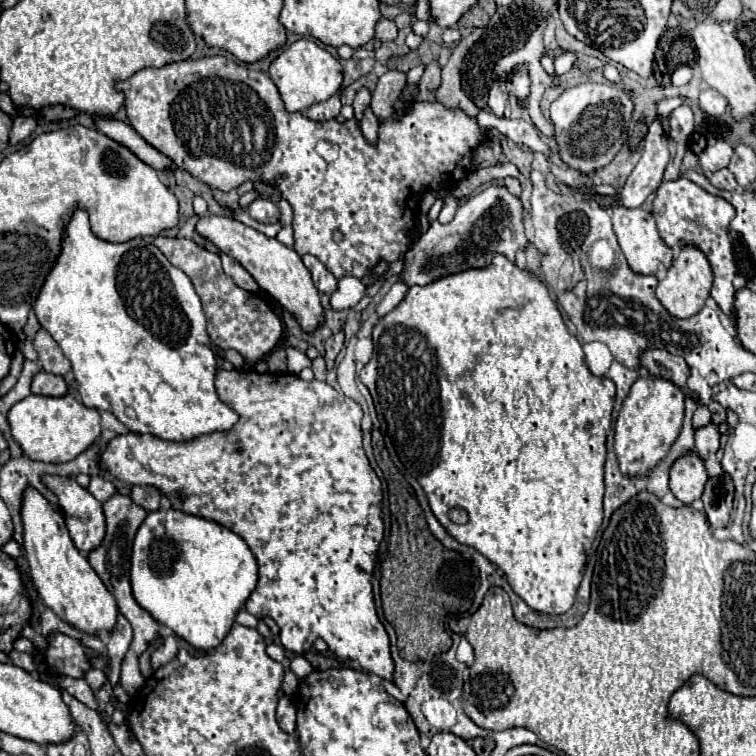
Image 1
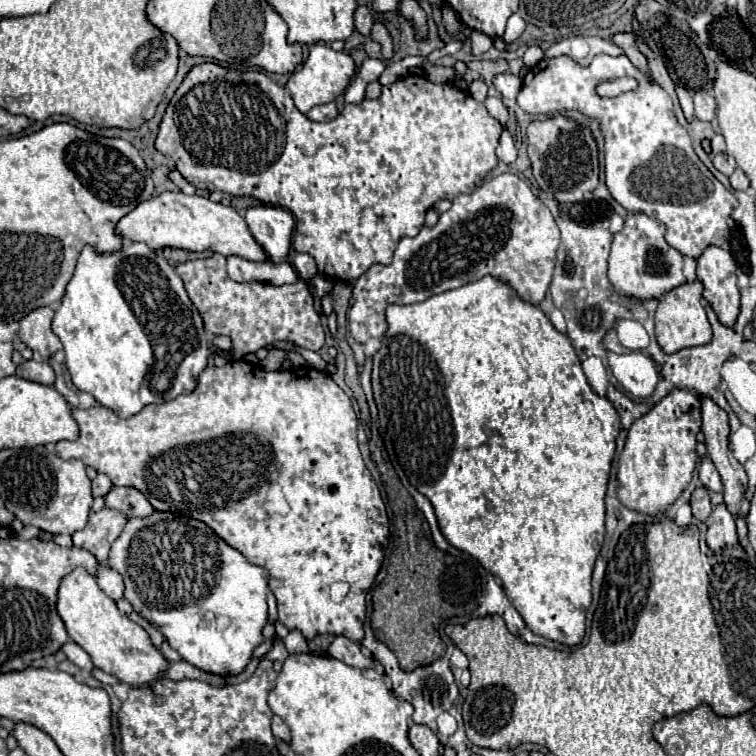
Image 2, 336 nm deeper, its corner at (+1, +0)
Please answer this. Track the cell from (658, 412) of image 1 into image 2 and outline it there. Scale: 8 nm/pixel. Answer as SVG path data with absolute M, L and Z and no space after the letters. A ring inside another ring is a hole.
M672 390L650 412L634 420L618 460L618 500L640 512L664 512L690 484L696 468L696 434L700 432L700 398L686 390Z

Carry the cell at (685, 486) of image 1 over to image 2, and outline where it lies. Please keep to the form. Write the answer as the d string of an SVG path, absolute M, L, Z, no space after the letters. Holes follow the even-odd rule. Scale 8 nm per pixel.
M700 486L700 488L696 488L696 490L692 492L690 506L692 506L694 518L698 518L698 520L706 520L706 518L710 516L710 512L712 512L712 504L710 504L708 494L710 494L710 492L708 492L704 486Z

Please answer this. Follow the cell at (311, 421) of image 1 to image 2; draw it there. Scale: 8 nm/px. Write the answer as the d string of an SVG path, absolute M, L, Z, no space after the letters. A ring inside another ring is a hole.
M234 360L228 362L222 368L206 368L200 378L198 386L192 394L182 394L170 402L162 404L150 404L142 412L120 418L114 410L104 406L94 406L90 410L72 410L74 420L80 426L80 438L76 442L62 440L56 444L56 452L60 458L76 458L82 460L86 466L92 466L96 472L102 472L110 476L114 486L132 486L140 490L154 510L160 512L172 512L188 518L196 518L204 524L208 524L226 544L240 550L248 562L256 566L266 566L270 572L270 590L276 596L278 602L278 622L282 622L288 630L300 632L306 640L312 640L320 634L334 634L334 636L346 636L352 642L362 642L364 638L364 620L366 620L366 592L372 588L375 578L381 568L384 559L384 548L390 538L388 512L384 506L384 500L380 496L380 490L376 482L372 480L356 440L356 428L358 418L354 414L350 398L344 394L344 390L330 378L328 372L316 370L316 368L298 368L298 370L284 370L284 372L268 372L258 364L250 364L246 360ZM332 582L344 582L350 584L350 592L344 596L342 602L334 602L330 598L330 584Z

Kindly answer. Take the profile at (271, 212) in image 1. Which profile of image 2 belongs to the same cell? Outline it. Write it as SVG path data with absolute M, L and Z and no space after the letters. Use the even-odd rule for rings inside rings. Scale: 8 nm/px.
M258 204L246 210L246 222L256 242L266 250L272 262L282 262L288 256L294 218L288 210L270 204Z

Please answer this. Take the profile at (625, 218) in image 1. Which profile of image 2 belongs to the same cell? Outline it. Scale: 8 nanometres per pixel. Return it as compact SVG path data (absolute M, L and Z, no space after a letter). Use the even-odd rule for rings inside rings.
M642 212L626 218L624 228L614 234L612 250L608 258L608 280L622 296L634 296L638 300L660 298L668 290L686 282L682 274L682 254L664 240L664 224Z

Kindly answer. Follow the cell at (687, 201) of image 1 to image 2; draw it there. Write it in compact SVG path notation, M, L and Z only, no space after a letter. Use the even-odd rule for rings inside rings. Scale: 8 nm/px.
M598 54L590 68L582 68L568 56L558 58L544 58L540 60L530 72L524 76L524 84L518 94L518 104L524 112L530 114L548 114L548 112L562 112L562 110L580 110L590 118L600 120L604 140L606 140L606 186L610 194L630 212L644 212L650 218L656 218L666 224L666 240L672 248L676 248L680 254L690 258L700 258L702 252L708 246L722 246L728 240L728 218L732 210L736 208L736 198L730 190L726 190L712 174L710 170L700 162L696 156L688 132L678 124L674 112L672 112L672 100L670 96L658 86L650 84L648 78L632 66L632 62L626 56L606 56ZM632 76L638 80L638 88L632 92L624 92L616 98L600 98L594 88L600 80L616 80Z

